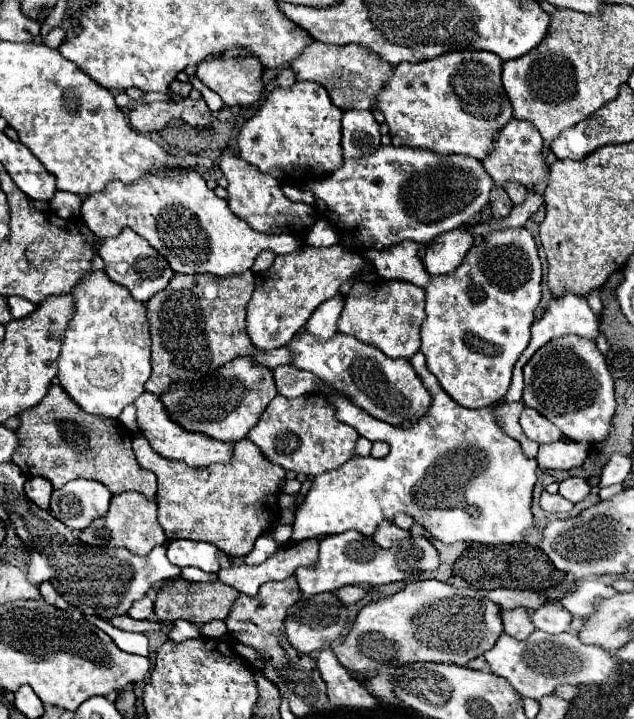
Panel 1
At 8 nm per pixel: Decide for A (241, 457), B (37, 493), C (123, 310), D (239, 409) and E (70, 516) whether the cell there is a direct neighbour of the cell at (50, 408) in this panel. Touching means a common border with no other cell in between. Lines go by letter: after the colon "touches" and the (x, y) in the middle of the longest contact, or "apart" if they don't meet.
A: touches (144, 466)
B: touches (43, 478)
C: touches (81, 406)
D: apart
E: touches (86, 479)

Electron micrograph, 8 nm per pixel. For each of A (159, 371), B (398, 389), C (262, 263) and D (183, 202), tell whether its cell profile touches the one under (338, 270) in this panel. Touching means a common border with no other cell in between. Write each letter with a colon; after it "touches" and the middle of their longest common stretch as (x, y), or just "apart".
A: touches (246, 312)
B: touches (293, 337)
C: touches (268, 268)
D: touches (290, 252)

